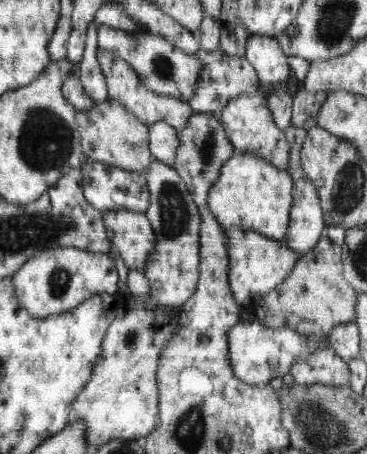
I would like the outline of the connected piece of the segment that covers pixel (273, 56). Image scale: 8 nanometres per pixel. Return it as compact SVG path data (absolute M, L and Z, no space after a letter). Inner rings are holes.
M252 35L246 41L244 57L258 74L262 87L280 87L290 79L290 64L278 40L264 35Z

